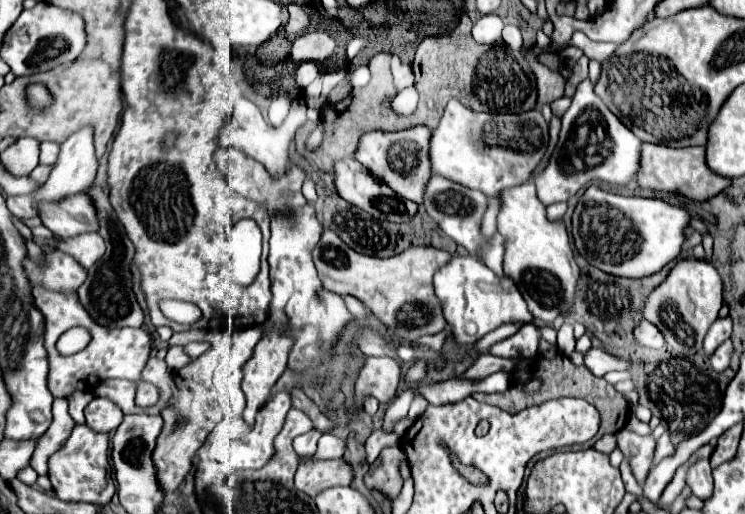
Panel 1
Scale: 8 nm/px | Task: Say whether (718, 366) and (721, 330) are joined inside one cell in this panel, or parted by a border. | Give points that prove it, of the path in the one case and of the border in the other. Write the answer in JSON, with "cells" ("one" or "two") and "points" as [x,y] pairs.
{"cells":"two","points":[[706,358],[712,357],[713,352],[715,352],[715,350],[717,350],[717,348],[723,342],[725,342],[725,340],[731,339]]}

